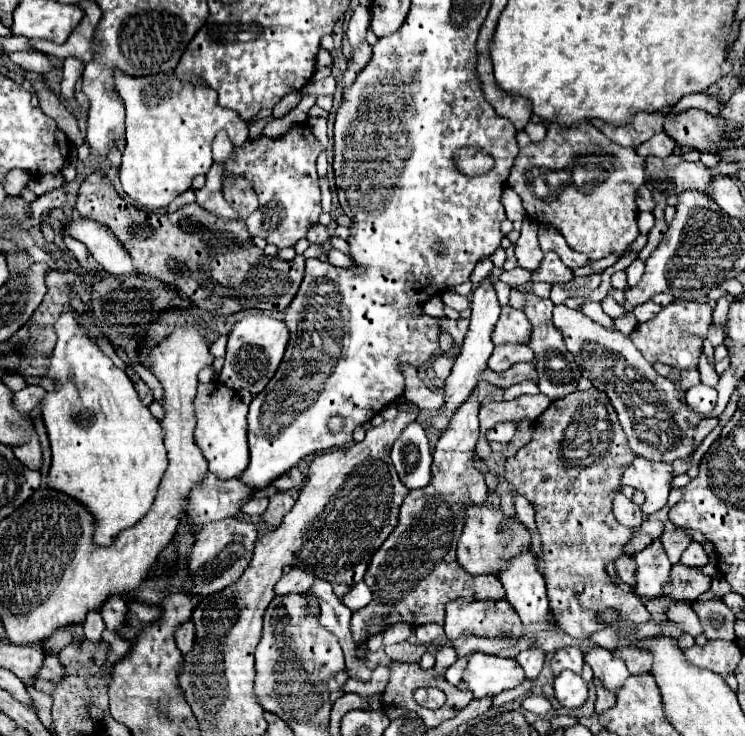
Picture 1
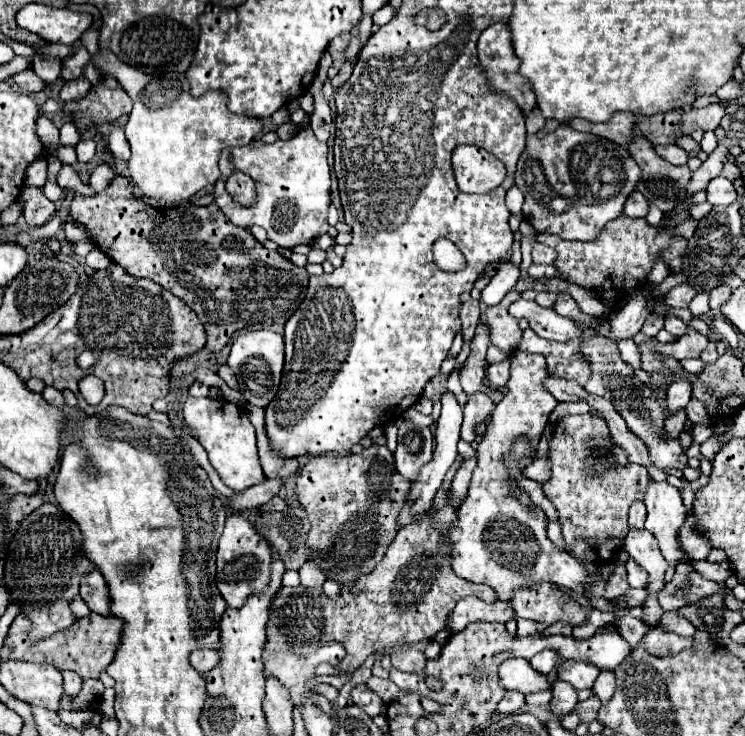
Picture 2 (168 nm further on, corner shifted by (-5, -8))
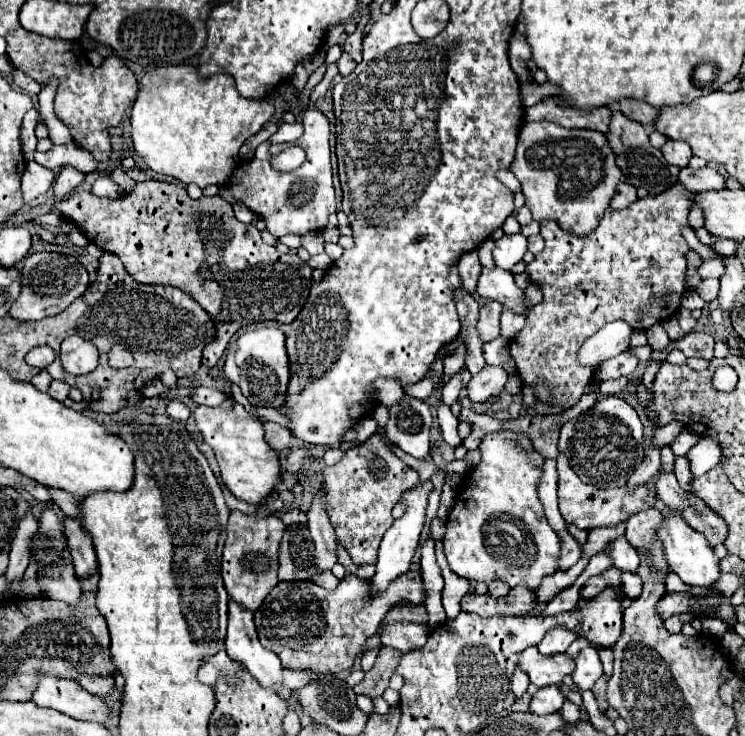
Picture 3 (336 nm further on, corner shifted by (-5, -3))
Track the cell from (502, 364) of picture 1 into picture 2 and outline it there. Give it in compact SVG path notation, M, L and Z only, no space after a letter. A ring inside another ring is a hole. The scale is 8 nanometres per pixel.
M505 358L497 364L491 364L487 370L487 384L495 388L503 388L509 382L509 372L511 372L511 360Z

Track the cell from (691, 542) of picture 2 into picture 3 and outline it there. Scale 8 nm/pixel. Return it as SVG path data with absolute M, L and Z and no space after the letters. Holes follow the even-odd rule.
M661 473L655 484L657 497L660 498L669 509L677 510L687 525L707 537L707 541L715 547L717 543L723 543L727 537L727 523L707 509L707 505L693 493L687 493L679 487L673 473Z

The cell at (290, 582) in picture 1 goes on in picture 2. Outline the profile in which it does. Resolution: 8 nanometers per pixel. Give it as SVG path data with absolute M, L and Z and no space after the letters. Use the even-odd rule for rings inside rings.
M305 562L301 568L299 568L299 574L301 574L301 586L303 588L321 588L323 582L325 582L325 576L319 572L319 568L315 568L315 564L311 562Z

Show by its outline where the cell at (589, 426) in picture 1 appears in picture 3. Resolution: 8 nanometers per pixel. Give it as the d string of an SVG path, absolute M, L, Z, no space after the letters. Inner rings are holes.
M561 453L557 459L557 471L559 471L559 511L567 525L575 525L579 529L593 529L593 527L605 527L605 525L617 525L621 521L627 521L637 511L643 511L647 507L655 505L655 493L649 491L645 485L639 485L635 489L629 487L617 487L617 489L599 489L593 485L585 485L577 479L573 469L567 463L567 457Z

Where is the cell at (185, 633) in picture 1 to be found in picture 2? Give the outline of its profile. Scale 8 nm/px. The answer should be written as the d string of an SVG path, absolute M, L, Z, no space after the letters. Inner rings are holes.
M199 648L199 650L193 650L191 656L191 666L195 666L195 670L199 674L207 674L211 668L215 668L215 664L219 662L219 656L215 650L209 650L209 648Z

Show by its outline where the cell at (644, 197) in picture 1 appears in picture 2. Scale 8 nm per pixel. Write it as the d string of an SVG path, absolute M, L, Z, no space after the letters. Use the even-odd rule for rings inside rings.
M635 190L629 198L627 198L627 204L625 204L625 216L629 218L645 218L647 212L649 212L649 200L639 192Z

